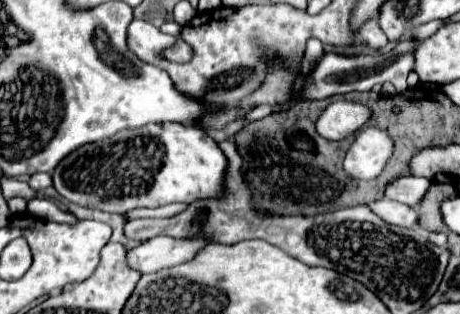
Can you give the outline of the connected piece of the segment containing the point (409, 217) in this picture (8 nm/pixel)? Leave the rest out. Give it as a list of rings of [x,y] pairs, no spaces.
[[[378,199],[368,203],[368,207],[384,221],[390,225],[400,225],[400,227],[414,227],[416,225],[416,209],[398,201],[388,201],[388,199]]]

